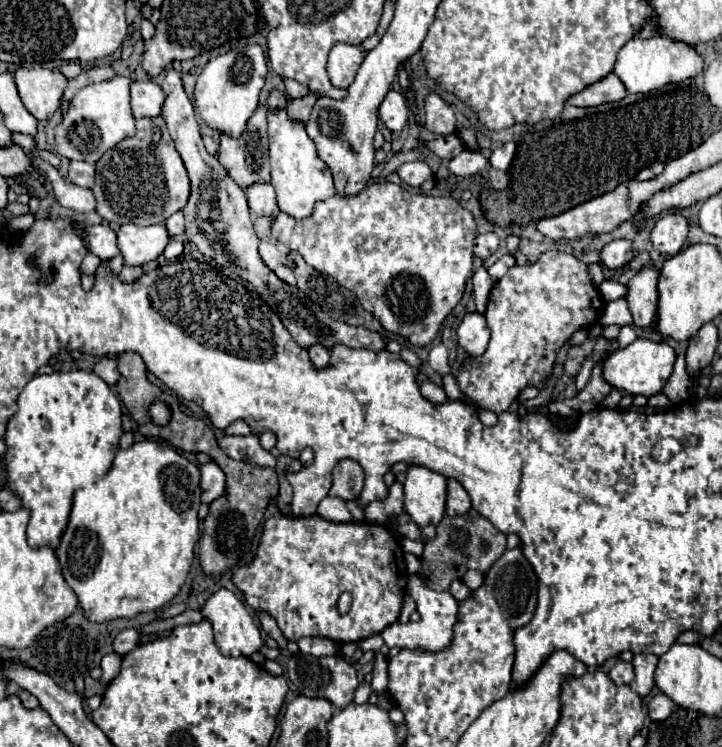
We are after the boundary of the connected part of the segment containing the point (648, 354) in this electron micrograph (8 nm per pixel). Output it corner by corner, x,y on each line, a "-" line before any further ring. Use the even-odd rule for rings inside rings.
638,338
630,346
618,348
606,358
604,378
608,380
608,384
612,384
618,390
626,390
632,396
642,394
642,396
650,398
664,390
664,386
672,374
674,362
676,362
676,352
668,342
654,342
654,340

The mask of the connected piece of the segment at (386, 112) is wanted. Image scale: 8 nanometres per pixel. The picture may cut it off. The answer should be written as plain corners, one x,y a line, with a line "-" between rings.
396,90
388,92
384,104
380,106
380,120
390,132
400,132
406,126
408,120
408,108
404,102
404,96

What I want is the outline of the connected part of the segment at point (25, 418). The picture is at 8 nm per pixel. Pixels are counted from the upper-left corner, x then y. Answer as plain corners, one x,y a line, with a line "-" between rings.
52,372
48,376
34,376
18,396
18,410
6,424
6,488
22,500
22,508
30,510
30,522
26,530
28,544
32,548
50,546
56,550
66,530
72,496
78,488
94,484
98,476
106,474
118,452
122,436
122,408
110,386
92,372

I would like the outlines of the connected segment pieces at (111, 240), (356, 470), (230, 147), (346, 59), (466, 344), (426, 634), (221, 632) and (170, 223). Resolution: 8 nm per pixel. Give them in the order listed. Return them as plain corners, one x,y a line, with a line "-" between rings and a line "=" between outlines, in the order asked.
96,224
88,228
88,250
100,260
110,260
120,254
116,246
116,232
106,224
=
340,460
332,474
330,496
338,496
344,500
354,500
364,484
364,472
354,460
=
270,90
268,98
262,100
260,108
254,112
252,120
248,120
248,128
242,136
238,138
230,138
224,136
220,138
220,148
218,148
218,162
226,168
226,172
230,174
230,178
240,186
240,188
248,188
252,184
262,184
262,182
270,182
270,166
268,166
268,136
266,136
266,116
268,116
268,104
276,104
276,100
280,100
280,96
284,96
280,90
=
336,44
328,56
328,76
336,88
348,88
366,52
360,46
=
468,312
462,322
458,324
458,344
470,354
470,356
482,356
486,352
490,330
486,324
484,314
480,312
=
412,574
408,578
406,586
408,594
416,600
418,612
420,612
420,622
410,622
410,624
390,624
384,632
382,638
390,648
404,648
404,650
424,650
424,652
440,652
452,644
454,638
454,624
458,622
458,602
450,592
436,592
430,588
424,588
420,584
420,578
=
220,588
216,594
212,594
206,600
206,604
202,608
202,614
204,614
206,620
212,622
216,644
218,644
222,654
226,654
226,656
252,656
254,652
258,652
262,648
264,642
262,642
260,630
254,624
254,618
248,612
246,604
234,592
226,590
226,588
=
176,212
166,220
166,230
168,230
170,238
178,238
178,236
184,234
184,216
182,216
182,212

